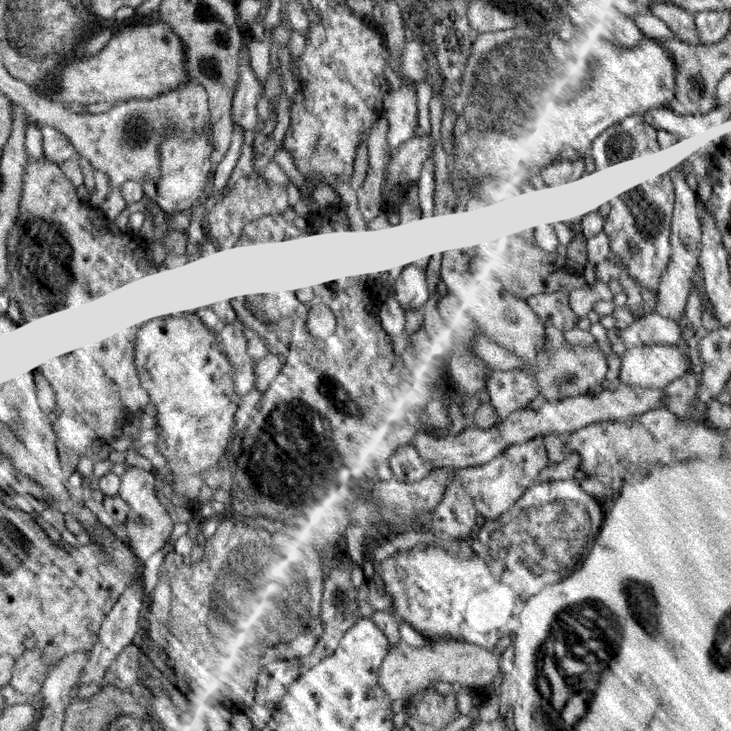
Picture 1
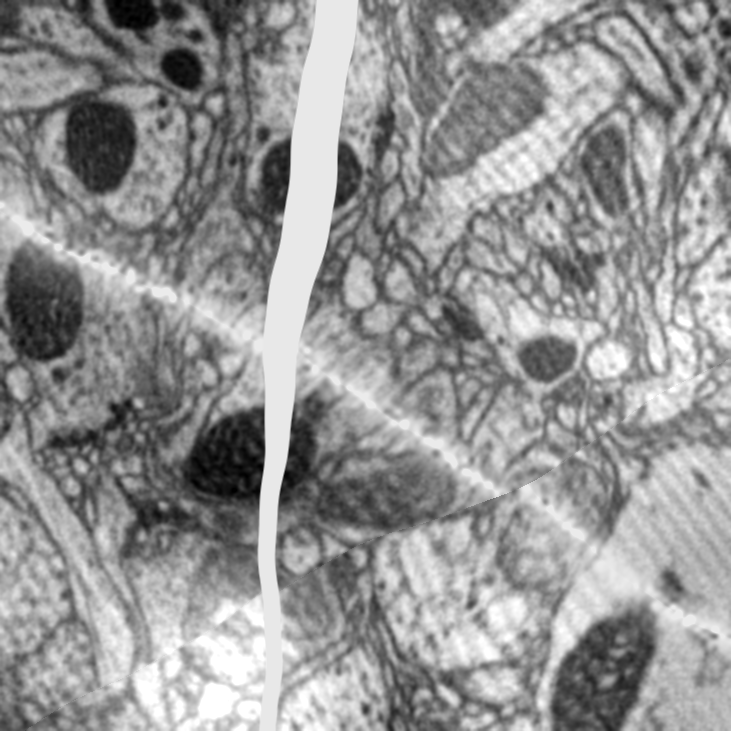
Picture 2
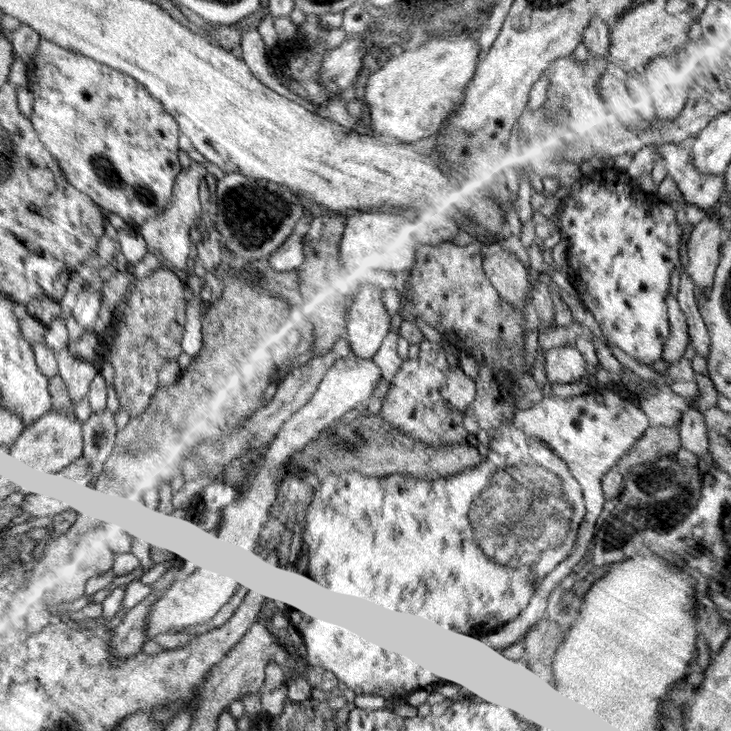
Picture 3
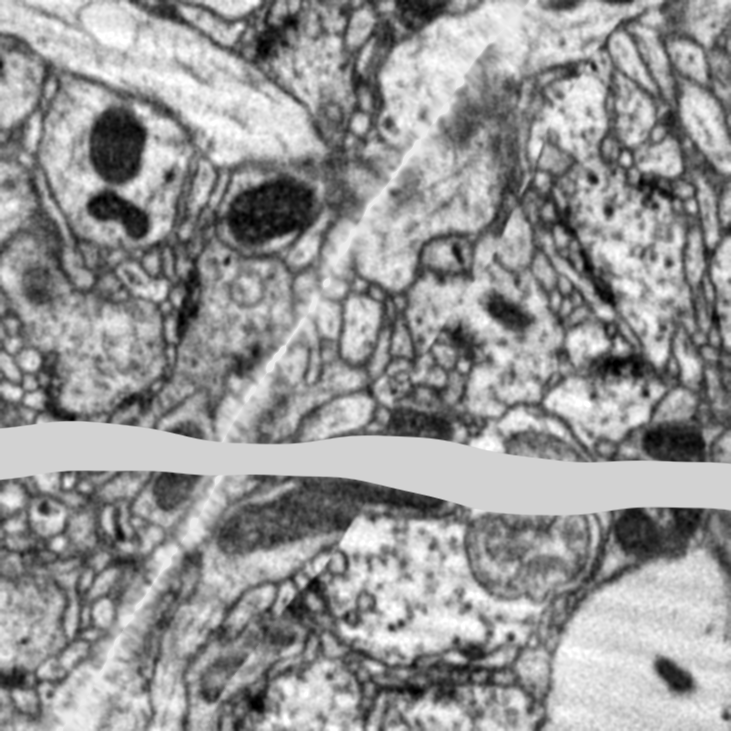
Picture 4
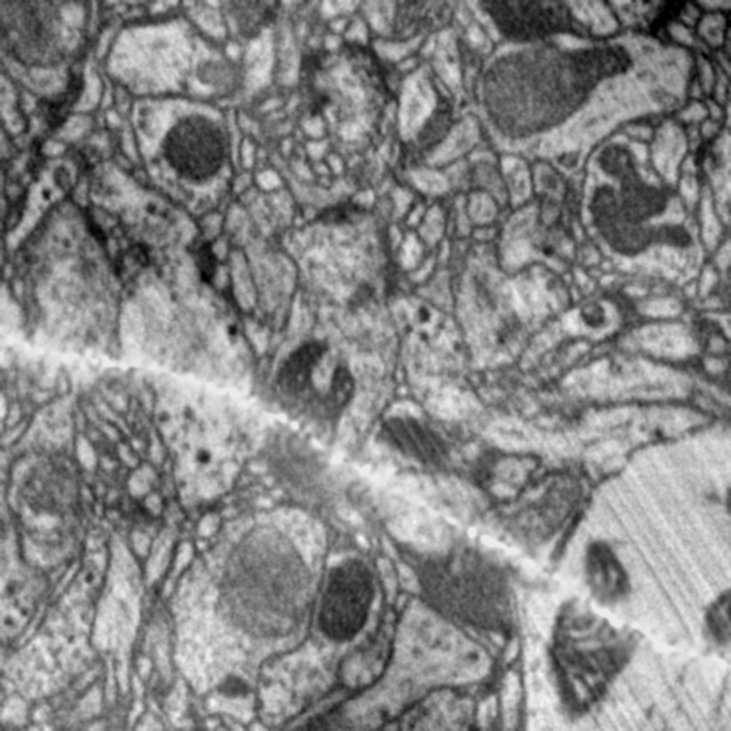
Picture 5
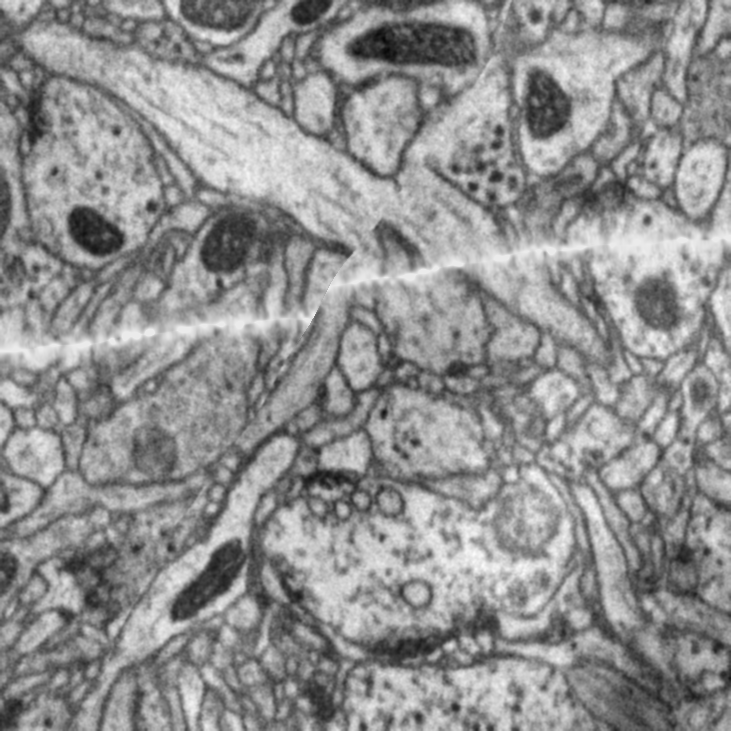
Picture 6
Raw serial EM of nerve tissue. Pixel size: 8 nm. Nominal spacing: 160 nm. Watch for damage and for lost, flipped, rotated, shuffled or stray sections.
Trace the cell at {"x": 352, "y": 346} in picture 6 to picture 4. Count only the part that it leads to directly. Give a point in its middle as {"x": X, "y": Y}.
{"x": 364, "y": 315}

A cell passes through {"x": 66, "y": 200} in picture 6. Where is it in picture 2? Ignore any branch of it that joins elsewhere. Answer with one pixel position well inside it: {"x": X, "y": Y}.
{"x": 127, "y": 154}

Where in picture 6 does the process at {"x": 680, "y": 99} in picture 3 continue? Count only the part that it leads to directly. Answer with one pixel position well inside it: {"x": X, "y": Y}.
{"x": 664, "y": 153}

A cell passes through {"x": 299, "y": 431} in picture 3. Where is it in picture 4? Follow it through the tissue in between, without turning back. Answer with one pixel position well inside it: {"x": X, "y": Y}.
{"x": 347, "y": 415}

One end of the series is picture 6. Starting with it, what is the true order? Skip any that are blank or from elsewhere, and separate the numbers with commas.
6, 3, 4, 2, 1, 5

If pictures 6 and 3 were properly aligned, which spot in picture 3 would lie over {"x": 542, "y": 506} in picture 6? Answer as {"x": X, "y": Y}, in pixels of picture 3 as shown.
{"x": 534, "y": 498}

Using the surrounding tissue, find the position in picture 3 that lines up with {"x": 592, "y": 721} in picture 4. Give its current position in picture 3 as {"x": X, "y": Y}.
{"x": 580, "y": 687}

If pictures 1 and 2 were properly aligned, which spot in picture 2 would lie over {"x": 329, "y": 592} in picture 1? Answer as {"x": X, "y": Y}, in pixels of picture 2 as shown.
{"x": 345, "y": 589}

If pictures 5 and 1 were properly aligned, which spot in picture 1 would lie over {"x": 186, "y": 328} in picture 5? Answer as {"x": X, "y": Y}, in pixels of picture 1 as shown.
{"x": 199, "y": 357}

